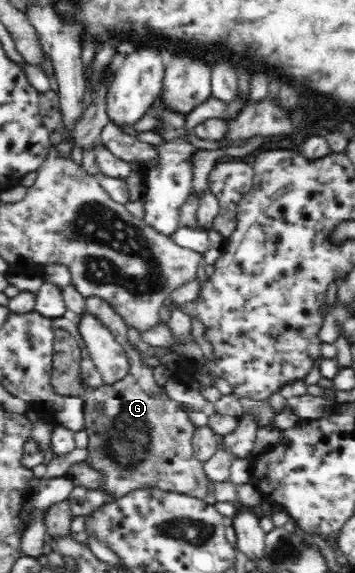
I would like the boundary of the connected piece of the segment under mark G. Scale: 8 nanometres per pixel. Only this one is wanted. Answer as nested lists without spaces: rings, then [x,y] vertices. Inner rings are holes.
[[[99,297],[86,298],[85,311],[101,320],[105,327],[124,347],[131,362],[129,374],[113,386],[93,390],[83,387],[80,382],[80,352],[73,347],[68,337],[58,332],[54,337],[52,355],[52,386],[59,394],[80,395],[86,400],[85,429],[87,451],[85,463],[95,468],[102,475],[102,484],[98,491],[119,499],[126,493],[141,488],[159,488],[164,492],[188,494],[204,500],[211,489],[207,488],[208,477],[202,469],[203,463],[192,451],[193,424],[185,408],[168,399],[164,389],[155,383],[155,365],[135,349],[135,343],[127,339],[127,325],[105,301]]]

